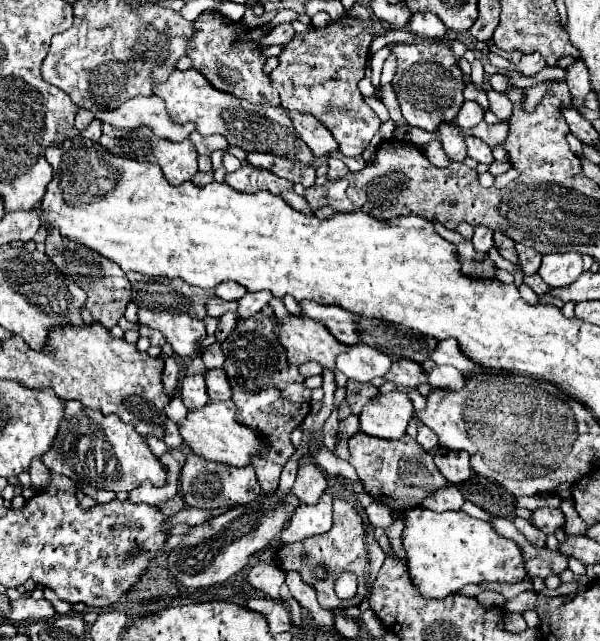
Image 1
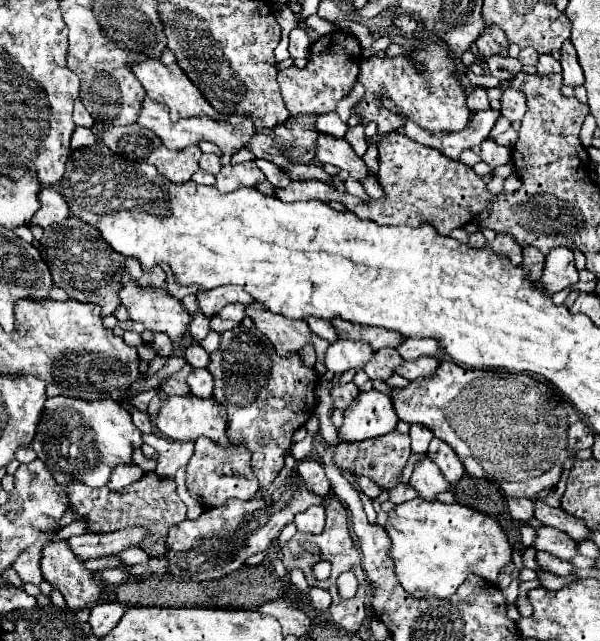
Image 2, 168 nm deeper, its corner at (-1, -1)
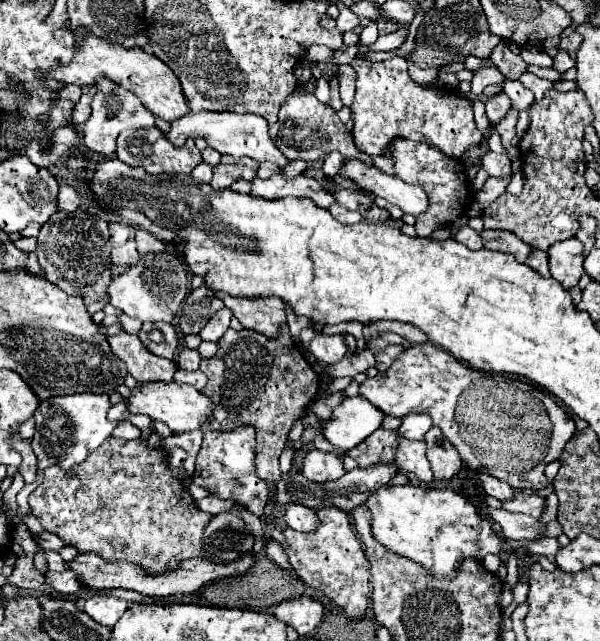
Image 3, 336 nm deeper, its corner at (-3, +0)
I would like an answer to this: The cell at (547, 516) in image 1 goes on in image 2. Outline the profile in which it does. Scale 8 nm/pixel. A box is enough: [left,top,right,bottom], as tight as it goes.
[506,497,534,521]

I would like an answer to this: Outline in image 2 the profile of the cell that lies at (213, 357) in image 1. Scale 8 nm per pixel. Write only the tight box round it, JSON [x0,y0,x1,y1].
[184,343,208,369]

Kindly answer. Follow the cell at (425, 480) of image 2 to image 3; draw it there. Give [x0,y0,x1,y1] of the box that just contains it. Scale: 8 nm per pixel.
[396,438,434,482]

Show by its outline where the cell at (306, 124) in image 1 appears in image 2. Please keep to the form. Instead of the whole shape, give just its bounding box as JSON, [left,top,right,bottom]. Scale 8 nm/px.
[316,135,370,181]

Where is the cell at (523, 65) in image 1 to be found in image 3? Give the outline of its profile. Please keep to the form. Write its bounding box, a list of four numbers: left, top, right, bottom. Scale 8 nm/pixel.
[552,50,574,72]

